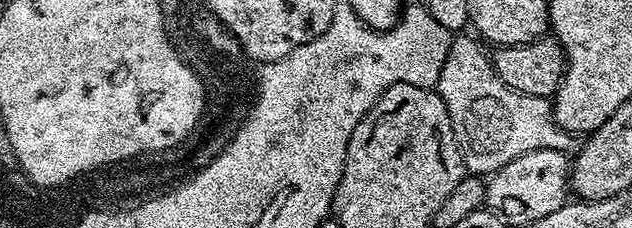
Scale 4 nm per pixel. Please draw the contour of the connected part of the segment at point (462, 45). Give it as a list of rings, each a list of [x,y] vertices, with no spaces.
[[[464,35],[453,36],[434,88],[442,103],[446,103],[450,127],[456,136],[456,144],[460,146],[465,170],[472,175],[491,175],[510,163],[510,159],[543,149],[571,154],[578,145],[577,134],[558,127],[552,114],[552,101],[506,87],[492,66],[491,56],[487,52],[484,54],[485,46],[475,36],[460,36]]]

